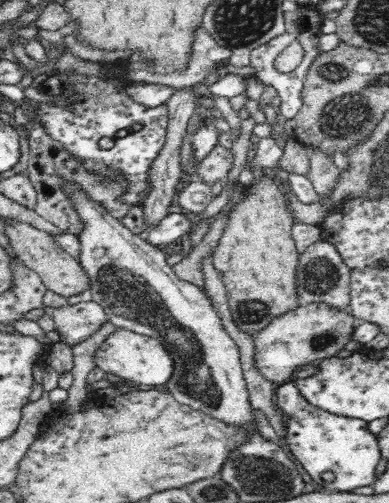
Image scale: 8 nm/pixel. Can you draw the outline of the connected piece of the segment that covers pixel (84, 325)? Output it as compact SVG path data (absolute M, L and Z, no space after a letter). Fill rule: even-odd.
M93 300L89 303L78 303L71 307L52 308L42 305L40 308L51 315L55 321L56 331L63 335L65 343L72 347L84 341L109 321L104 309Z

